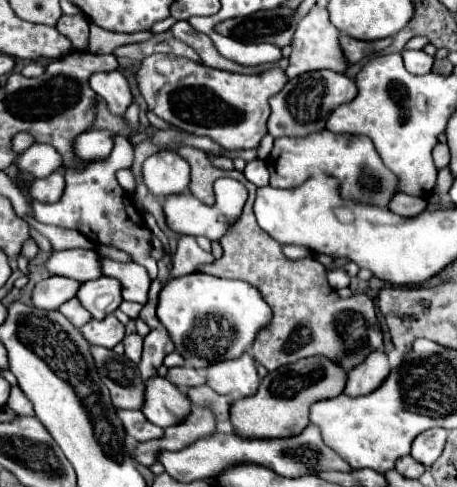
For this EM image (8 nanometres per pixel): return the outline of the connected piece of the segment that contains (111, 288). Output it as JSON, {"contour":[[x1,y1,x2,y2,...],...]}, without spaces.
{"contour":[[98,278,84,282,82,288,78,290,78,300,88,308,92,318,102,320,104,316,112,314,120,302,122,302,122,284,116,278]]}

